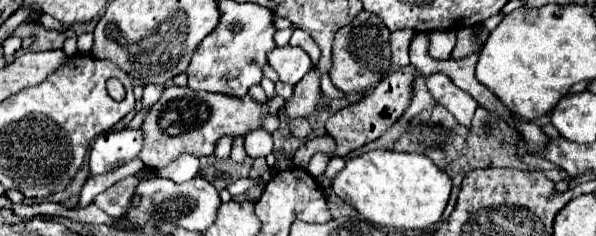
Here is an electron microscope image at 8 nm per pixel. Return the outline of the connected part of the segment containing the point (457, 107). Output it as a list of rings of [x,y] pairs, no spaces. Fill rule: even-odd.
[[[430,73],[426,77],[426,85],[428,91],[432,93],[432,97],[436,99],[436,103],[444,105],[460,125],[470,127],[472,115],[479,106],[477,101],[462,89],[458,89],[452,79],[448,79],[448,75],[444,73]]]

